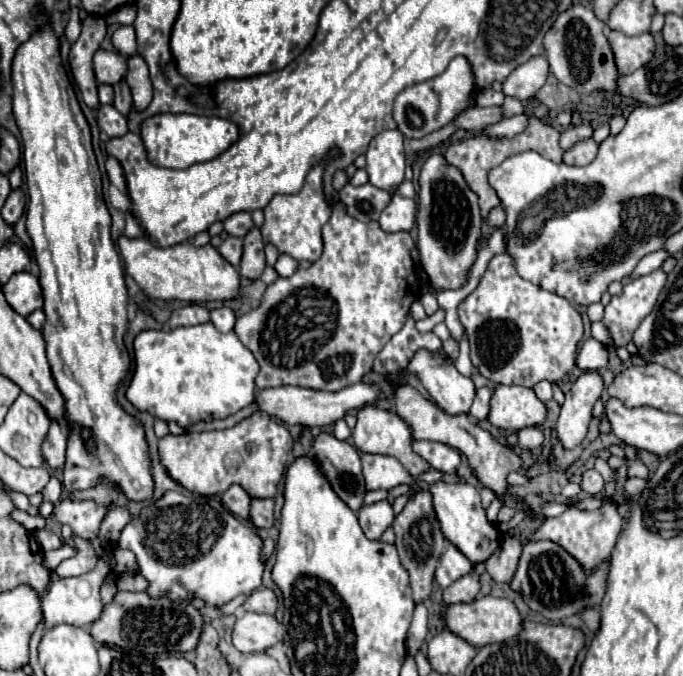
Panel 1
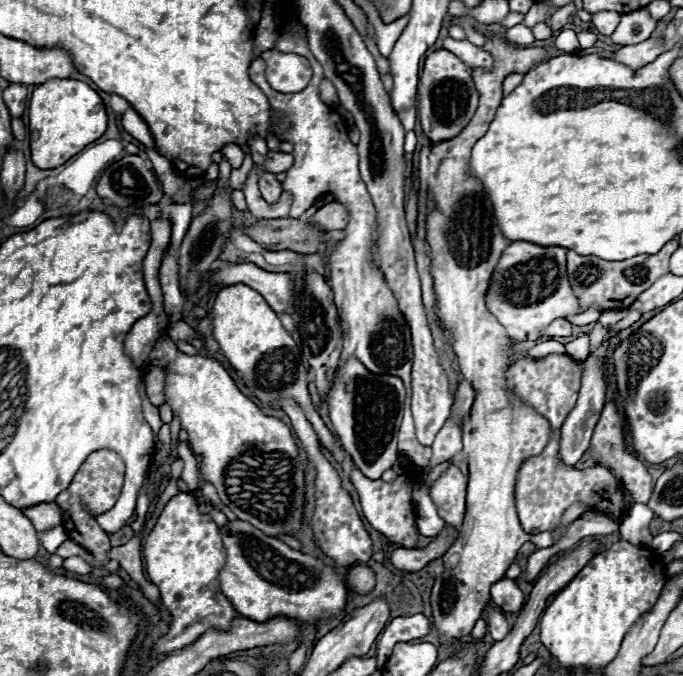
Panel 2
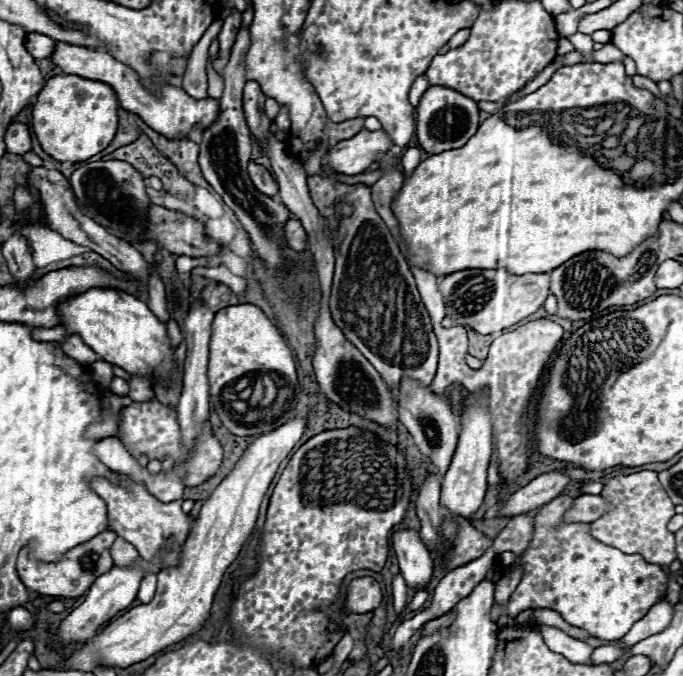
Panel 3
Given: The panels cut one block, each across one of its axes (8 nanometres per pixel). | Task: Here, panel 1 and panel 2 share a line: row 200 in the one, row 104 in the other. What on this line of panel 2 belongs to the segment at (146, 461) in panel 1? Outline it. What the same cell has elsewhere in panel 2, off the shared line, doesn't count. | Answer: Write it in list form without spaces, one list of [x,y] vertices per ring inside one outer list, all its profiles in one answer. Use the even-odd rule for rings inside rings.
[[[52,78],[38,84],[30,96],[28,116],[28,128],[32,132],[32,162],[44,170],[62,166],[68,158],[98,140],[108,126],[108,116],[102,98],[88,84],[72,78]]]

